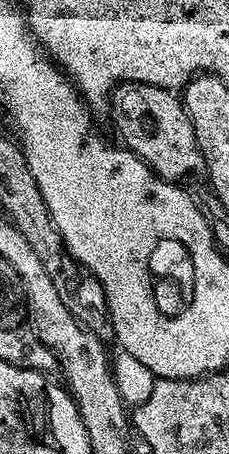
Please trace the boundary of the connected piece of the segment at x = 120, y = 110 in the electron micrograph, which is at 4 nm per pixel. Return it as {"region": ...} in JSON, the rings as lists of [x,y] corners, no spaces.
{"region":[[[121,82],[110,95],[112,118],[116,121],[119,141],[132,150],[159,178],[179,183],[183,174],[192,174],[203,167],[194,124],[184,111],[184,103],[171,90],[137,82]]]}

